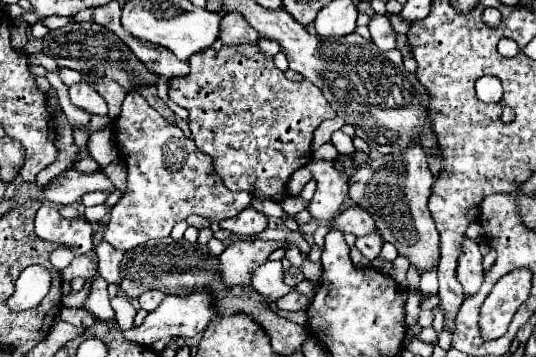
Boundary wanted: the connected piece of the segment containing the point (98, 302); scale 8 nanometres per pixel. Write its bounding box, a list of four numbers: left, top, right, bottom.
[84,278,116,328]

